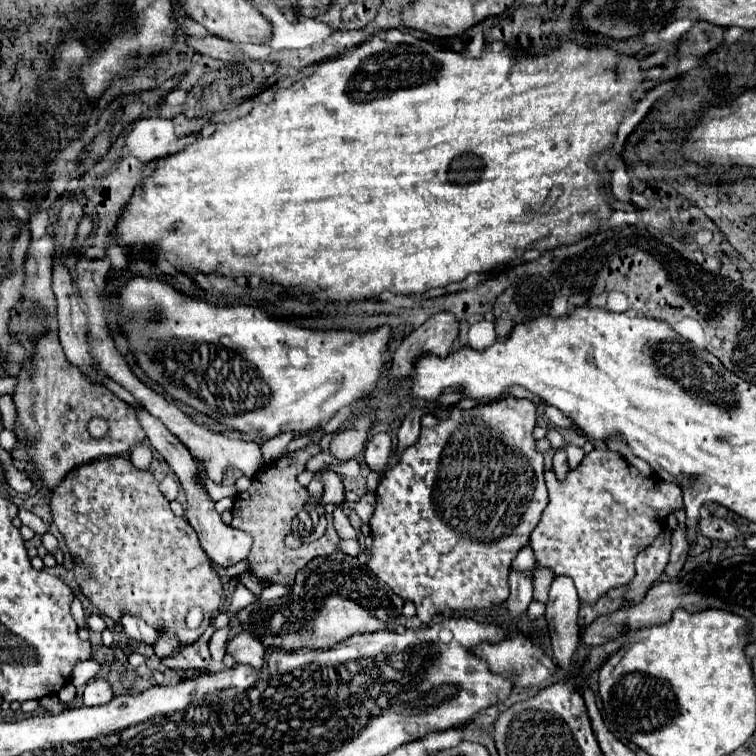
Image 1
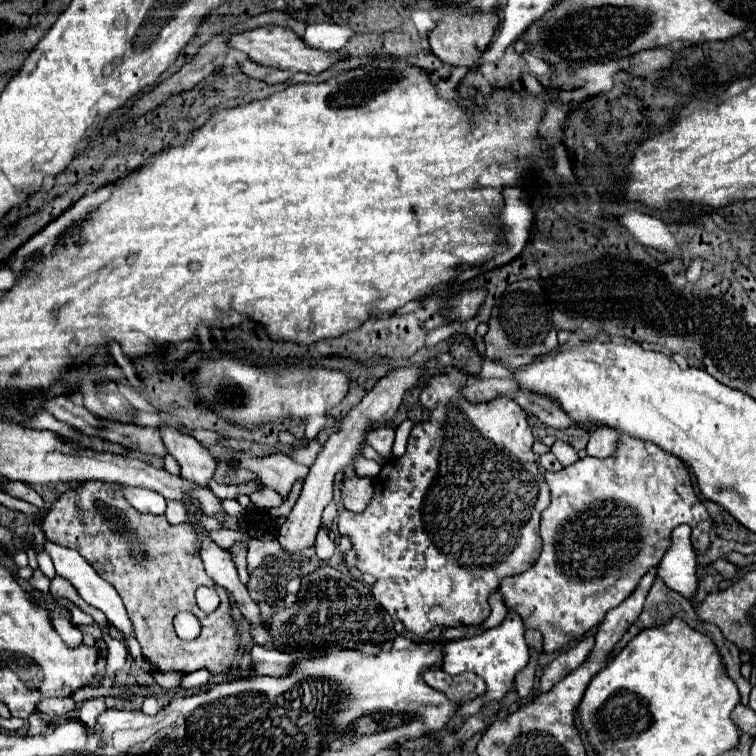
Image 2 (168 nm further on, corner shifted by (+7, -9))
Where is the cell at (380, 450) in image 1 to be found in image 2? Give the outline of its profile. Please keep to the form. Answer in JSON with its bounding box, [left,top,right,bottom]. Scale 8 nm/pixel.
[367,426,395,458]

